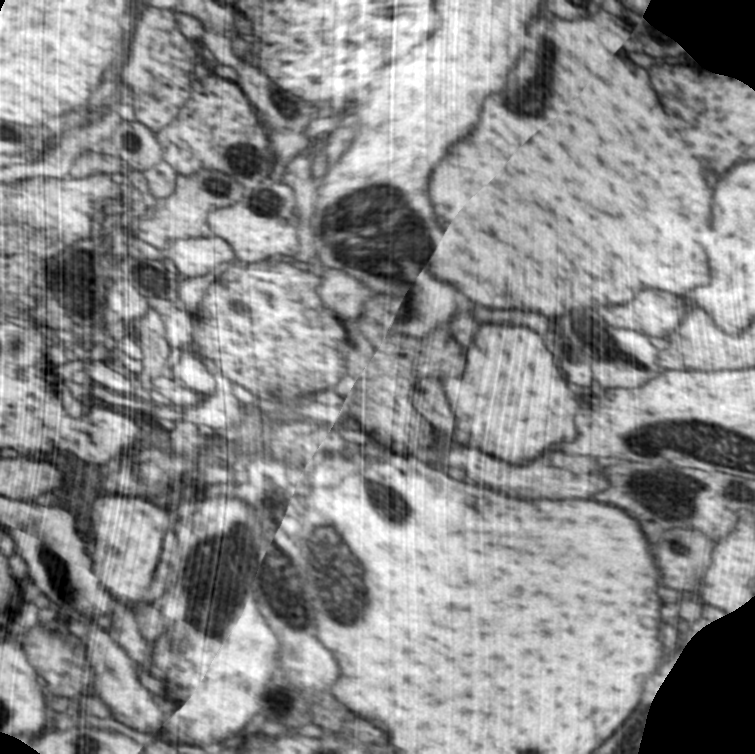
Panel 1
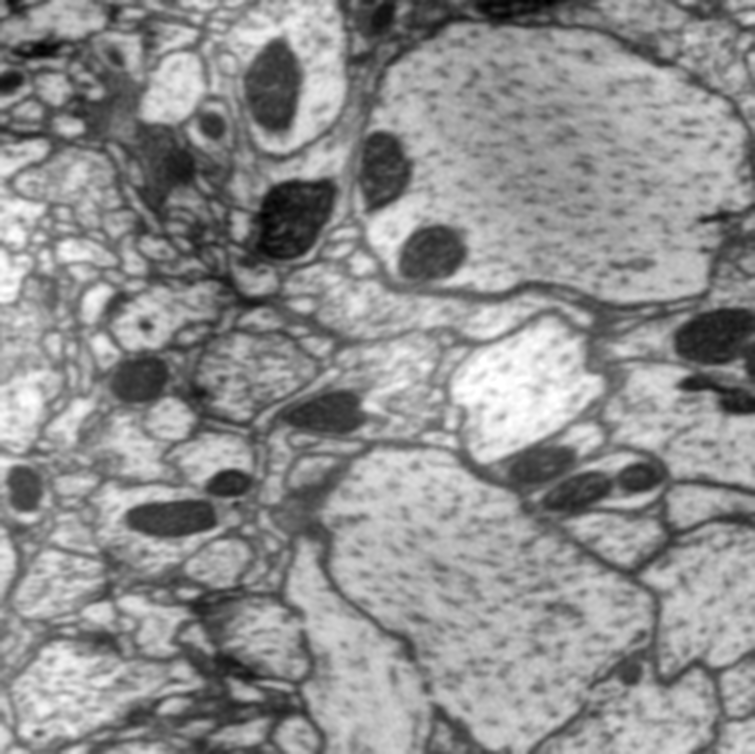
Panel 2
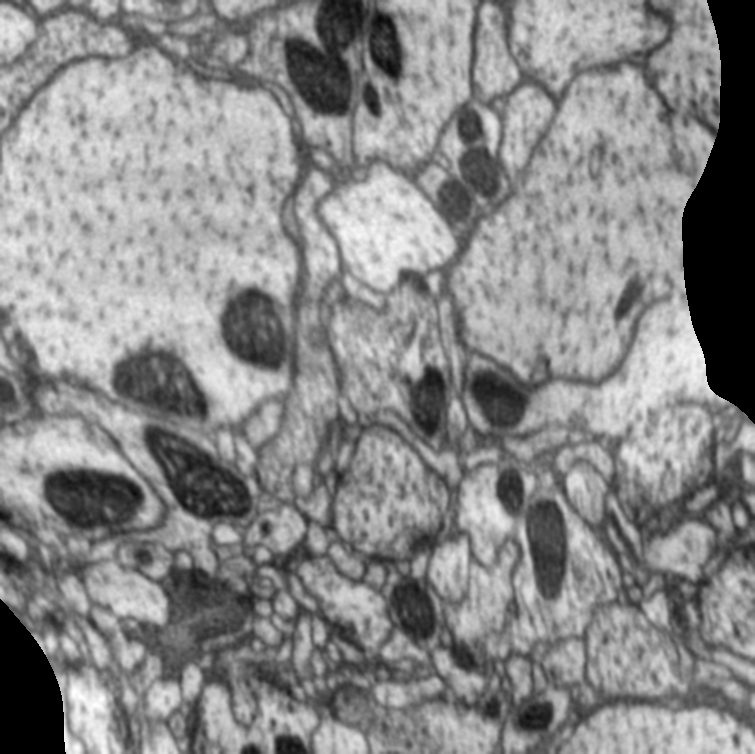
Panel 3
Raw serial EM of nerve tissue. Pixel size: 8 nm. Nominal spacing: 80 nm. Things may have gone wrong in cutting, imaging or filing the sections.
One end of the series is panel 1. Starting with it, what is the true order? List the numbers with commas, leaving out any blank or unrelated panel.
1, 3, 2

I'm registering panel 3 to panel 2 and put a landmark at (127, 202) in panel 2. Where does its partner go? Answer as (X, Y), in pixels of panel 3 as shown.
(242, 623)

